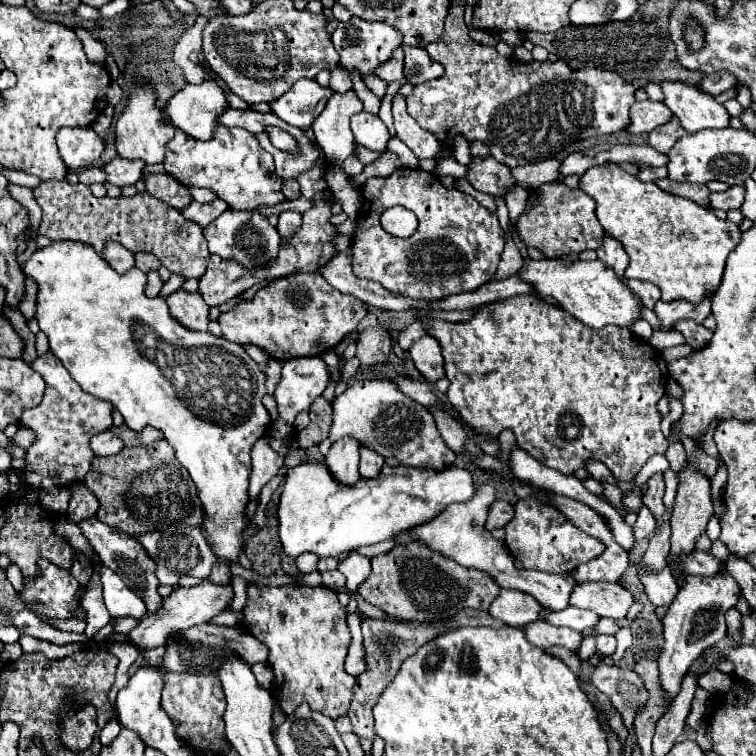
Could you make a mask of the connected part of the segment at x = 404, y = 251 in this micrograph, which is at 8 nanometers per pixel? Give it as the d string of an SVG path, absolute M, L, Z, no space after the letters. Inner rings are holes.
M399 168L387 178L379 178L379 176L369 178L361 186L361 196L363 196L363 206L359 210L357 230L351 242L355 276L379 282L389 292L397 292L409 298L427 298L427 300L453 296L459 292L473 292L475 288L479 288L481 284L493 278L505 246L503 230L499 226L497 216L491 214L487 208L483 208L473 196L459 190L447 190L435 174L423 170L411 170L411 168ZM395 204L401 204L407 210L415 212L419 220L419 228L409 238L391 236L381 228L379 218L383 208L391 208Z

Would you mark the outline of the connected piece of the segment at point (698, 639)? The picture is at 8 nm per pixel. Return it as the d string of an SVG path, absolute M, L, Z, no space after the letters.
M727 570L715 576L691 576L691 574L685 576L683 586L679 588L675 600L671 602L663 618L665 644L657 658L661 688L669 694L669 698L677 696L681 680L687 674L691 662L725 636L725 614L729 608L737 604L739 598L741 598L740 586L729 576Z

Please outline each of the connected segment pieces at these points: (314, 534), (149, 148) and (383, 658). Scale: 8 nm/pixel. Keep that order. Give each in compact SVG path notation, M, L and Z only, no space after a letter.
M305 462L285 472L283 494L279 502L279 538L289 556L297 558L303 552L315 552L319 558L339 556L341 552L351 552L359 546L371 546L393 538L401 532L407 532L427 520L433 520L443 508L453 502L467 502L475 494L471 474L463 468L451 466L443 468L443 472L435 472L435 468L409 468L409 466L385 466L381 474L373 480L359 480L353 486L341 486L327 472L323 462Z
M135 80L135 88L131 90L127 106L123 106L123 112L115 122L115 146L121 158L143 160L145 164L161 164L165 158L165 146L175 136L175 128L161 122L163 112L155 102L155 92L141 80Z
M465 608L463 612L457 612L453 618L447 618L445 622L427 622L421 624L419 628L411 628L407 622L399 622L399 620L389 620L389 618L369 618L363 616L361 618L361 630L363 630L363 650L365 650L365 672L357 678L355 682L355 692L351 698L351 706L349 706L349 718L353 724L353 732L357 736L375 738L375 730L373 730L373 706L377 702L377 698L381 696L383 688L387 688L387 684L391 684L391 680L397 676L403 660L407 660L411 654L415 654L423 644L435 640L437 636L455 630L455 628L463 628L463 626L505 626L501 620L491 618L487 612L479 612L473 608Z

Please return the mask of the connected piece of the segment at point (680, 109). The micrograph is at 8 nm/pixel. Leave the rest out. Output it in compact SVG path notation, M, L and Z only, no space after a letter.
M663 82L667 108L681 120L687 132L699 132L703 128L729 128L729 114L713 96L697 90L695 86L679 82Z

